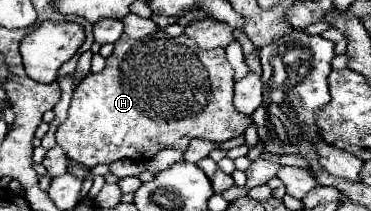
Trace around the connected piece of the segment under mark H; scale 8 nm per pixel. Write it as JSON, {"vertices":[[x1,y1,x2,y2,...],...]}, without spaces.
{"vertices":[[155,31,139,41,121,35,115,43,113,55,97,75,87,75,75,89,69,115,57,129,57,145,71,161,93,169,99,163,113,163,117,159,149,161,163,149,187,151,191,139,223,143,233,139,251,125,251,117,241,115,233,107,233,69,225,59,225,49,197,51,197,45,185,35,171,37,165,31]]}

